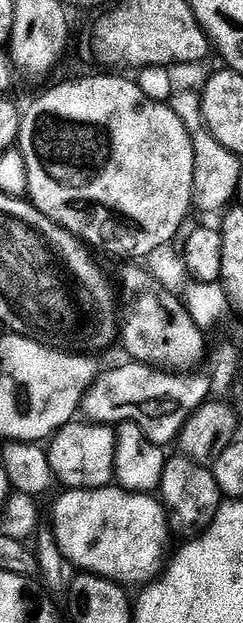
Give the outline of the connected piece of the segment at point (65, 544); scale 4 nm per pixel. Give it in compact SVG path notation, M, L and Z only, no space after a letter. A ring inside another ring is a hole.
M119 486L103 489L102 496L104 500L89 506L89 513L82 505L72 505L68 500L62 501L53 510L52 516L57 520L54 531L61 554L65 558L92 556L96 548L104 548L102 575L105 580L114 580L121 586L147 586L153 583L165 571L169 559L170 516L165 505L155 495L125 492ZM88 523L104 524L104 536L95 536Z

